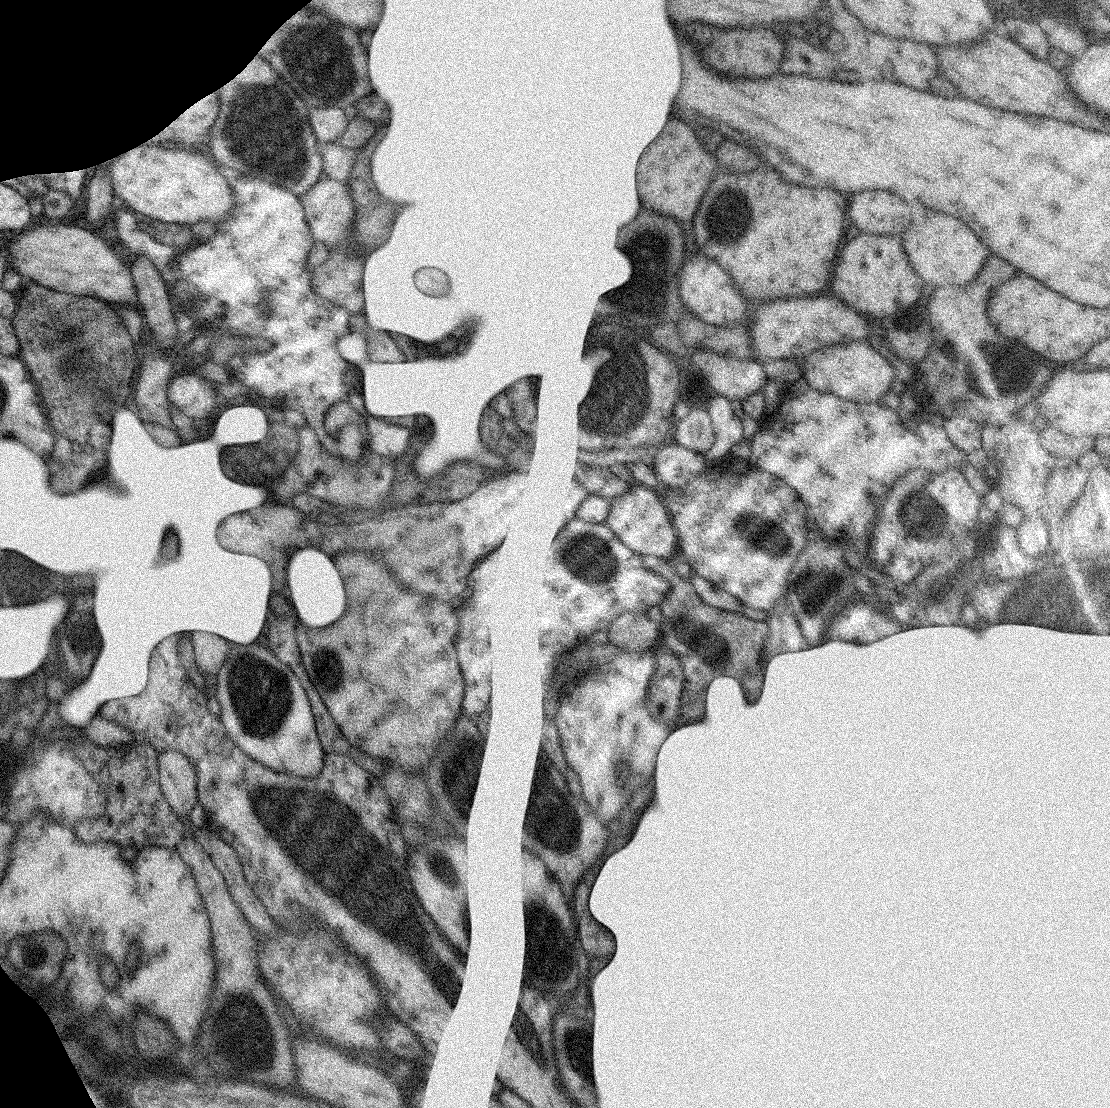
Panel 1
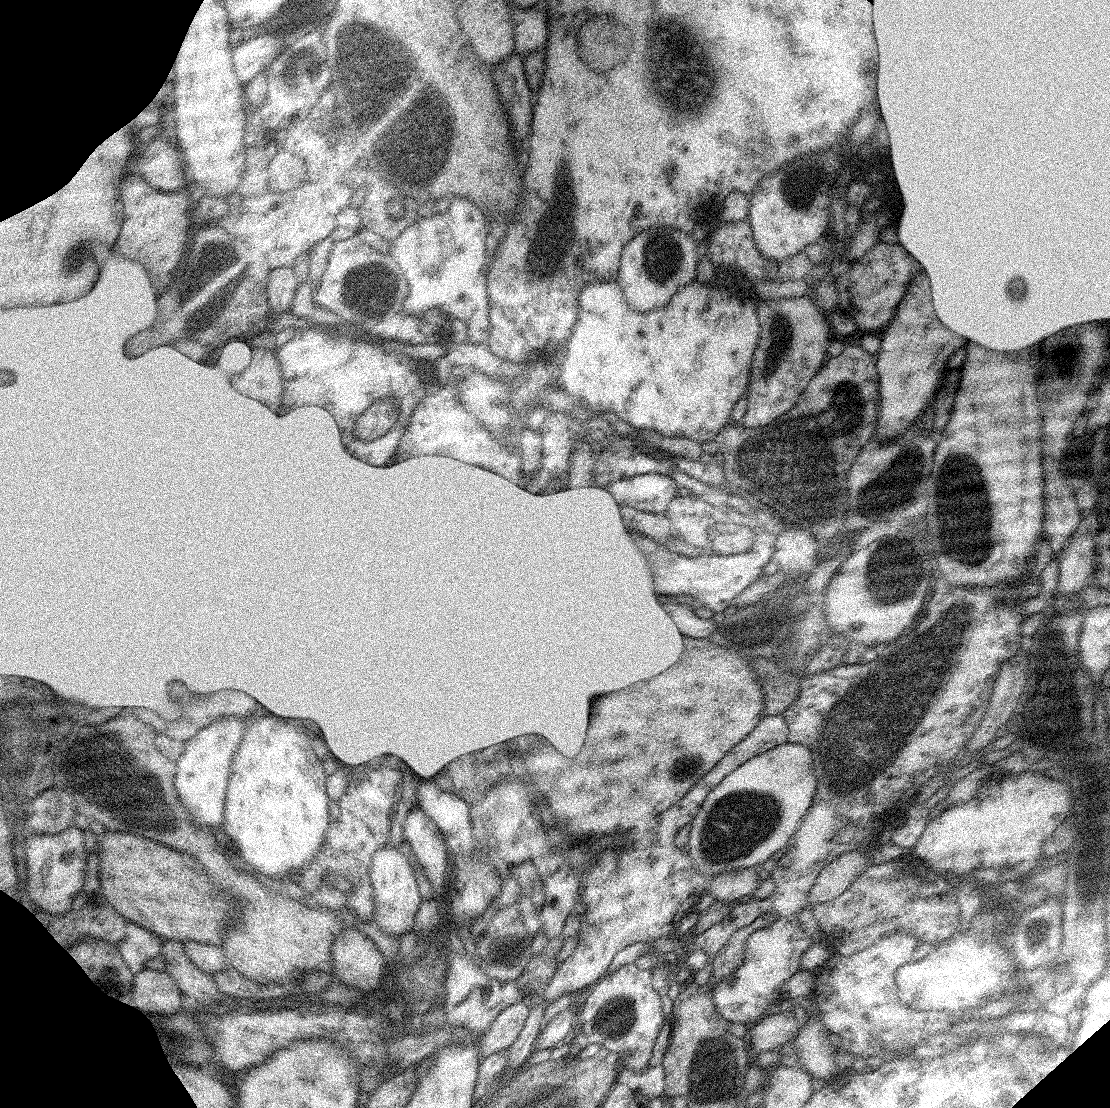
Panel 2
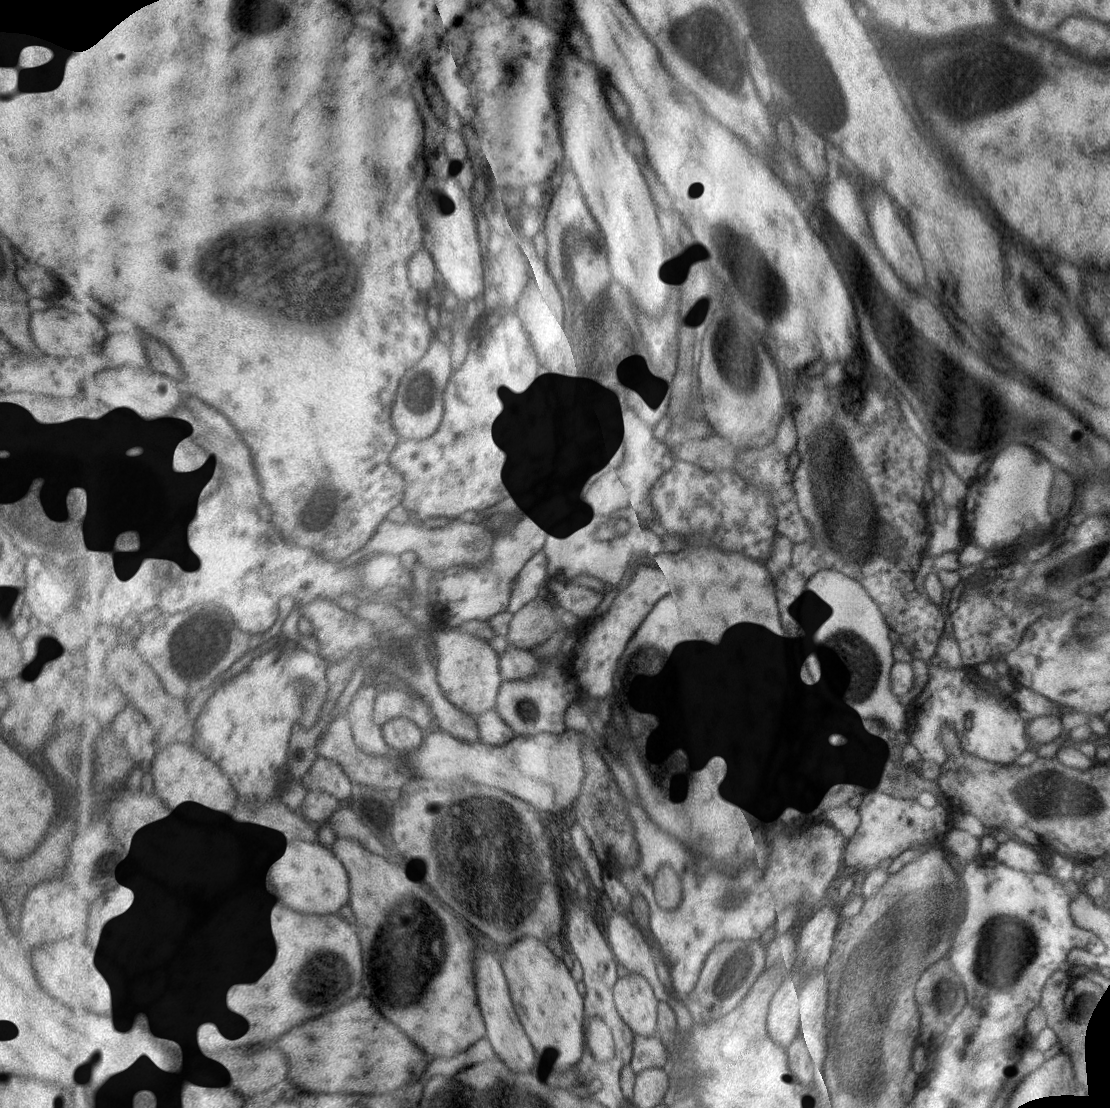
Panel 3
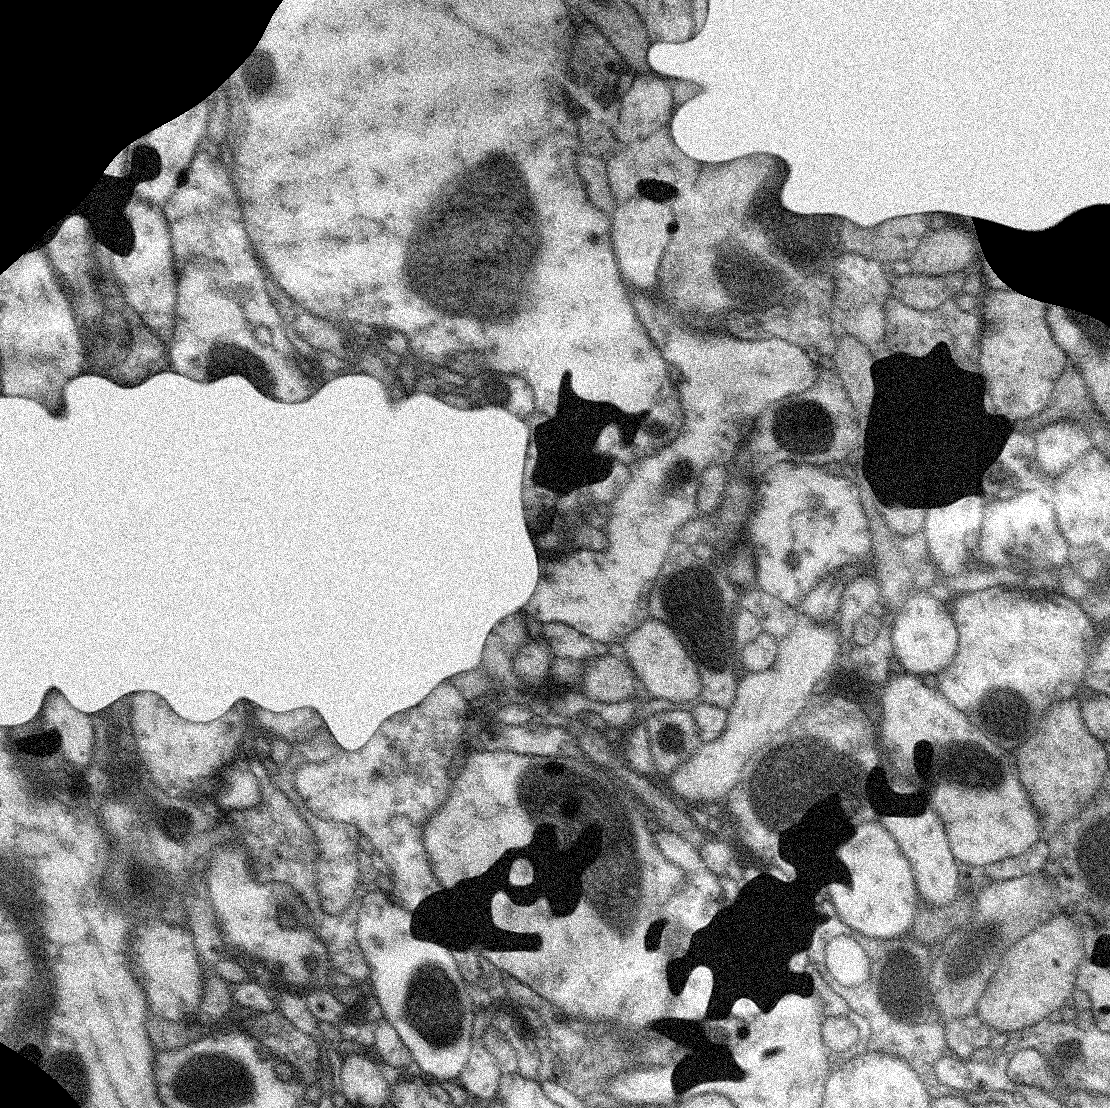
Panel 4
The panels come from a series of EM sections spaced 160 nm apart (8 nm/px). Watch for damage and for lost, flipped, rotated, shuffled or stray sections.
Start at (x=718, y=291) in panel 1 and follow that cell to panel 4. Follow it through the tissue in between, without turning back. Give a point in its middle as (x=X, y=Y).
(x=923, y=640)

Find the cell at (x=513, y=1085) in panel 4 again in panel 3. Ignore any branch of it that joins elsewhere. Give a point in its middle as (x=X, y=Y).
(x=890, y=826)

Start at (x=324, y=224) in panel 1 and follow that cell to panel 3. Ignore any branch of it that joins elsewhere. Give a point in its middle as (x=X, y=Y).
(x=480, y=1104)

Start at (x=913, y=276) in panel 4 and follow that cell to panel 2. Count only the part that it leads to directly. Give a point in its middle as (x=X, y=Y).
(x=285, y=173)

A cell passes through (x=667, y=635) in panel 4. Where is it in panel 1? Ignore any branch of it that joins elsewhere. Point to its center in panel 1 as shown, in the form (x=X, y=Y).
(x=639, y=523)

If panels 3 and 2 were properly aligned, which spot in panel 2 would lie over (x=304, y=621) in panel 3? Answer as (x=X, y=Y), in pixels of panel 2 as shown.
(x=441, y=366)

